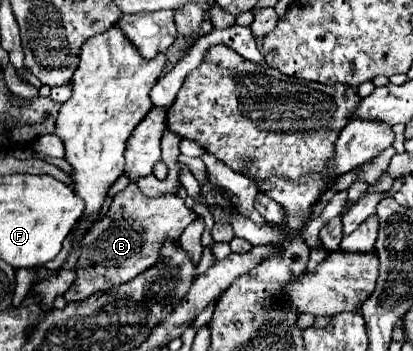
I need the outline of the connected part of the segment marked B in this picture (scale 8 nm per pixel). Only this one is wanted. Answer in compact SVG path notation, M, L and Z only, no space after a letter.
M128 184L122 192L114 196L114 202L110 204L108 212L102 216L102 220L92 224L92 232L82 242L82 256L76 264L76 282L74 286L64 294L68 302L84 300L96 292L110 290L122 282L132 280L134 276L146 272L148 268L156 266L160 258L160 248L164 242L178 244L180 234L190 226L194 220L198 220L198 214L184 204L182 198L176 198L174 194L164 194L158 198L142 196L140 188L136 184Z

